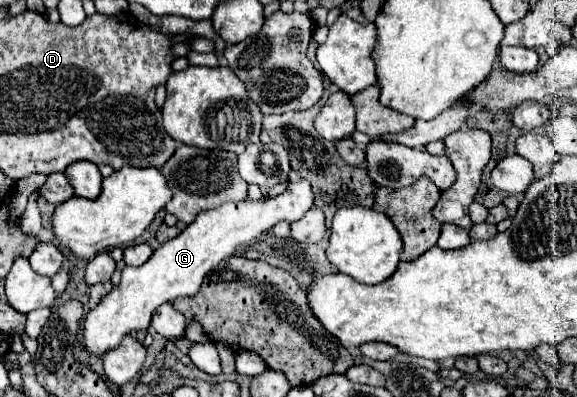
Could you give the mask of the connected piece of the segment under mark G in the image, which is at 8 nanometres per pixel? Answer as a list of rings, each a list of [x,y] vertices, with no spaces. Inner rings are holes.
[[[297,180],[297,182],[289,182],[285,192],[279,196],[261,196],[259,200],[243,200],[243,202],[229,202],[229,204],[221,204],[213,210],[205,210],[201,212],[179,236],[175,236],[173,240],[167,240],[165,244],[161,244],[153,256],[143,264],[143,266],[125,266],[121,272],[121,282],[117,286],[113,286],[113,290],[85,316],[85,346],[89,352],[93,354],[103,354],[111,348],[115,348],[121,338],[125,334],[133,334],[139,330],[149,328],[151,316],[153,312],[165,304],[165,302],[173,302],[177,296],[193,296],[197,292],[197,288],[203,282],[203,272],[211,272],[213,268],[217,268],[221,262],[229,260],[231,256],[237,254],[237,250],[241,246],[249,246],[253,244],[261,234],[269,232],[277,222],[295,222],[299,220],[311,206],[313,206],[313,192],[307,180]]]

